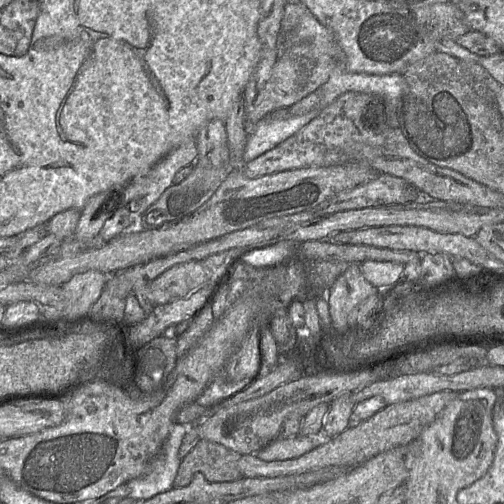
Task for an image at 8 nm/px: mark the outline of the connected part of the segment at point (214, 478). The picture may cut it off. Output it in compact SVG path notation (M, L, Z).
M200 440L195 448L181 460L177 475L173 482L174 488L189 485L196 474L201 474L209 482L230 482L241 477L239 459L241 455L222 444L209 440Z

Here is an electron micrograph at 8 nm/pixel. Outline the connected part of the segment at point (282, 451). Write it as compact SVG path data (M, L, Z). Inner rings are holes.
M322 433L292 438L276 437L272 442L257 452L257 456L263 461L283 461L298 458L314 448L326 442L327 437Z

